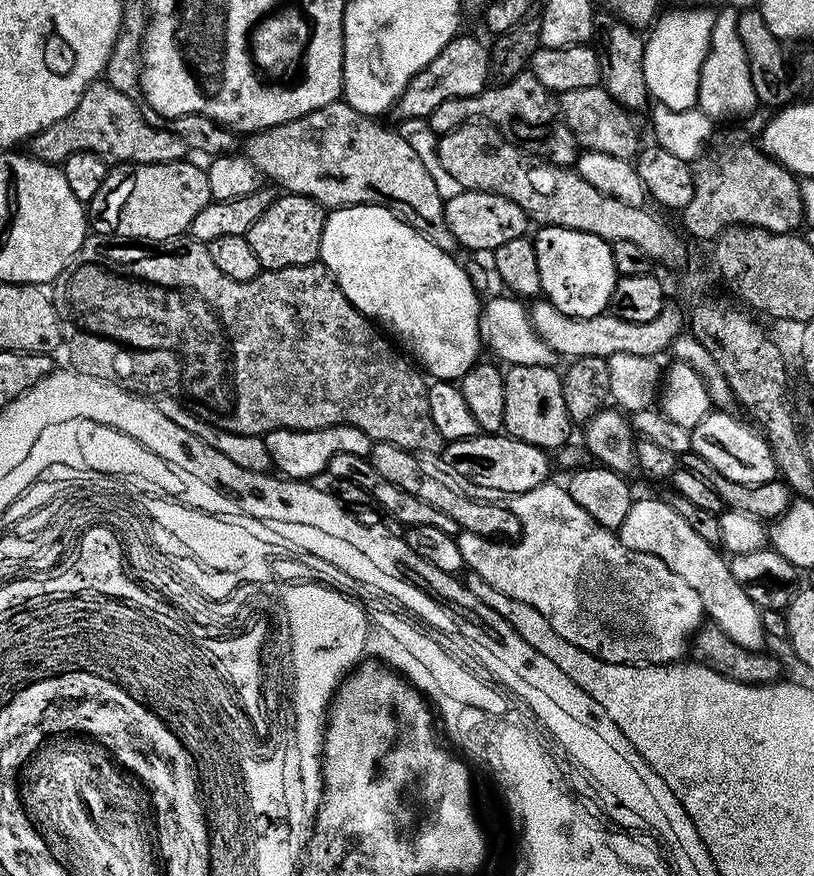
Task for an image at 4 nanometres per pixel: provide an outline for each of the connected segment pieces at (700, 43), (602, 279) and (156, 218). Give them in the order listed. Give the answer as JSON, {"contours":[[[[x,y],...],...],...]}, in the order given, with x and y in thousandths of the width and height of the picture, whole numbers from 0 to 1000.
{"contours":[[[[826,9],[821,15],[812,17],[810,22],[800,29],[801,38],[795,38],[791,48],[791,92],[796,99],[797,111],[807,119],[817,119],[823,121],[823,126],[843,126],[844,123],[856,122],[855,113],[857,112],[857,94],[860,92],[860,81],[865,74],[865,67],[870,61],[871,53],[875,51],[875,24],[877,22],[876,15],[869,14],[865,9]]],[[[670,256],[657,261],[661,313],[666,313],[666,338],[690,358],[705,363],[730,363],[748,355],[759,312],[752,293],[752,280],[724,265]]],[[[205,183],[198,187],[147,185],[134,191],[120,221],[115,221],[115,226],[106,233],[112,264],[123,268],[119,271],[146,272],[152,276],[190,276],[227,268],[235,261],[238,249],[243,249],[243,240],[248,240],[260,228],[254,195],[235,187],[233,183]]]]}

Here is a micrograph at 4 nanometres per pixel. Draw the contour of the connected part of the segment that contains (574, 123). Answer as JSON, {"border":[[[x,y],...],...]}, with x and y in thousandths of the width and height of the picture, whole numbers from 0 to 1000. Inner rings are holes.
{"border":[[[741,97],[715,99],[687,106],[687,127],[693,128],[692,140],[700,144],[711,159],[714,168],[721,172],[754,176],[765,183],[780,182],[789,167],[784,151],[773,132],[763,120],[758,120]]]}

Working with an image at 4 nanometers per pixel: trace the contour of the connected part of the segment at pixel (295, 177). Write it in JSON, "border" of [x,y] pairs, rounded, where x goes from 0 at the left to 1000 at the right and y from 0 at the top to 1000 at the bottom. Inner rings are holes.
{"border":[[[414,116],[412,119],[402,119],[399,123],[392,123],[388,128],[382,128],[378,132],[373,132],[370,137],[357,137],[350,142],[342,142],[337,146],[326,146],[314,148],[308,152],[310,155],[301,162],[297,169],[299,177],[305,179],[307,185],[312,185],[312,189],[319,195],[321,202],[329,201],[335,211],[340,216],[348,217],[350,220],[361,224],[375,224],[382,228],[389,228],[392,233],[397,233],[399,239],[412,240],[421,237],[429,233],[467,233],[471,237],[478,237],[486,247],[500,253],[510,265],[516,265],[533,281],[538,281],[544,288],[559,289],[563,280],[560,273],[553,267],[553,263],[548,258],[548,249],[545,248],[545,227],[538,221],[538,212],[533,212],[533,203],[526,196],[526,191],[518,185],[518,180],[514,180],[514,176],[504,167],[500,154],[490,155],[486,151],[480,151],[477,146],[471,146],[467,139],[463,139],[456,132],[446,132],[440,126],[435,126],[426,116]]]}

